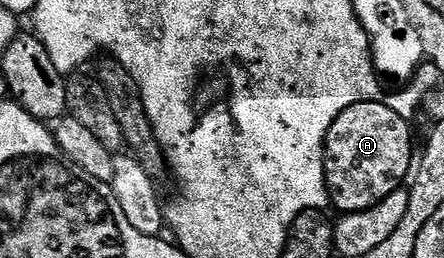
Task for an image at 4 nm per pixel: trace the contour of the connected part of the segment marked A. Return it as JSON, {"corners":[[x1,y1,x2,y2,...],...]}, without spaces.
{"corners":[[365,101,343,110,325,139,324,176,330,205,340,213,362,212,378,205,404,185,415,153,411,124,385,104]]}

